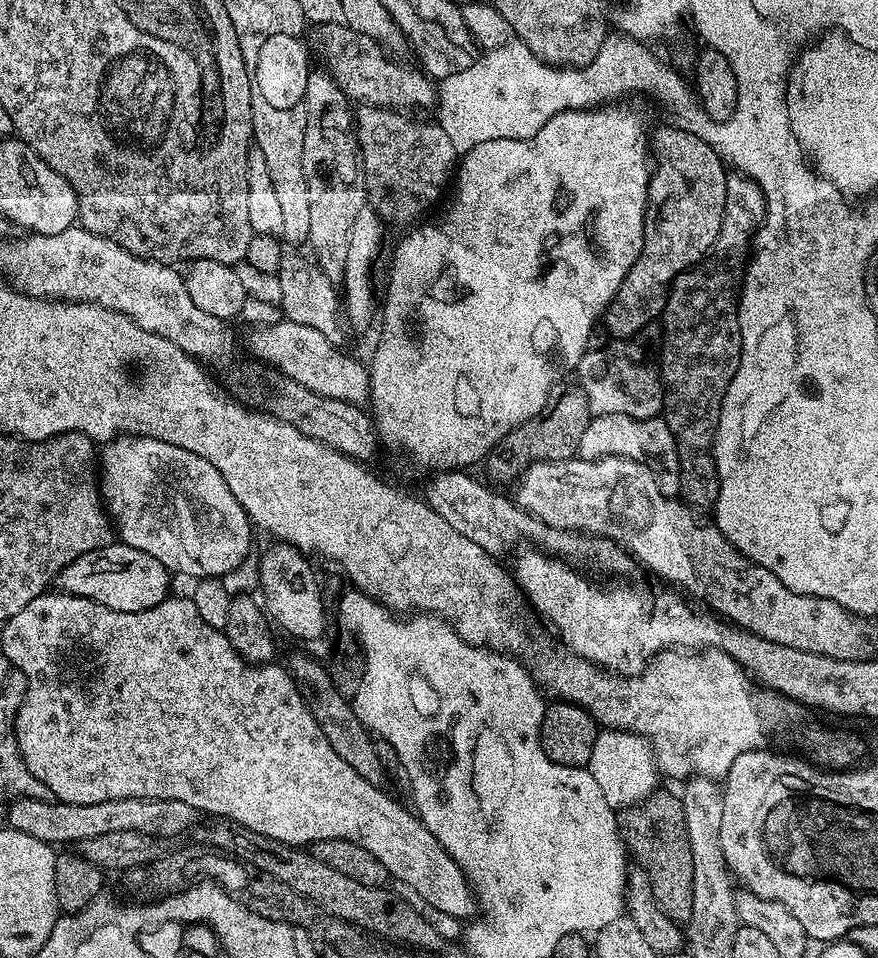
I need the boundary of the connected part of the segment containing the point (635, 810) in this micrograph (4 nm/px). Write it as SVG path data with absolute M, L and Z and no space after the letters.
M657 790L652 795L619 813L620 838L624 847L648 875L652 896L660 907L677 922L687 921L694 910L694 858L686 834L684 801L672 792Z

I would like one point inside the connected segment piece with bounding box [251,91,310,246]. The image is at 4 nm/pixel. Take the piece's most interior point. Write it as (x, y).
(279, 134)

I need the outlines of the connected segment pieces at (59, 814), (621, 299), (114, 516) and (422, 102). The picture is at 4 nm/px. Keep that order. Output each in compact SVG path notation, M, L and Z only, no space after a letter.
M21 796L19 800L11 801L7 808L7 827L17 828L22 834L30 834L53 846L76 846L81 840L111 834L113 830L139 830L142 834L161 838L180 836L198 819L194 806L186 806L186 802L174 802L170 798L118 798L93 804L62 804L55 798L35 800Z
M671 126L651 133L650 148L656 165L648 183L644 245L602 317L607 335L616 336L612 338L620 342L631 341L647 324L655 320L657 323L663 317L668 289L676 275L693 268L711 253L726 223L729 173L719 151L702 139Z
M121 434L105 443L99 453L98 483L119 543L158 558L169 573L181 572L191 578L223 578L249 559L254 525L238 498L230 494L230 486L226 486L222 474L206 458L198 458L198 454L190 454L190 450L170 446L170 442L158 438Z
M321 24L318 32L320 32L320 48L328 55L327 71L335 76L349 100L363 102L375 108L397 110L437 107L437 85L433 77L425 74L419 67L407 68L406 65L391 60L384 53L387 51L376 40L371 40L366 34L356 32L345 24Z

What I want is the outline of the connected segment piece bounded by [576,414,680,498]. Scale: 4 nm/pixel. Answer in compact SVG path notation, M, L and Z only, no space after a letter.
M626 414L593 415L592 421L578 442L576 456L582 460L598 460L601 456L625 456L640 464L647 464L656 473L662 491L673 498L680 496L680 467L674 434L663 418L639 420Z

